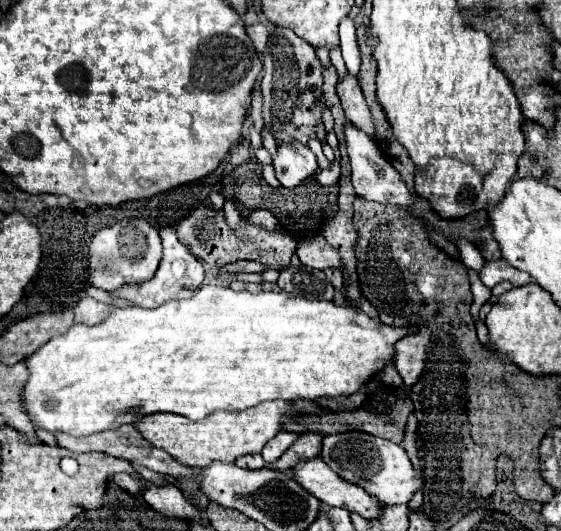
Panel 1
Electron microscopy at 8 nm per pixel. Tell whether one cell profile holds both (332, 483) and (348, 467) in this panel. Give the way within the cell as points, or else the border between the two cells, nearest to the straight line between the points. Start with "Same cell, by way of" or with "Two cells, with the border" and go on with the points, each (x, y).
Two cells, with the border (320, 455), (322, 460), (336, 474), (339, 474), (344, 480), (352, 482), (352, 484), (361, 486), (370, 496), (378, 497), (381, 505)

